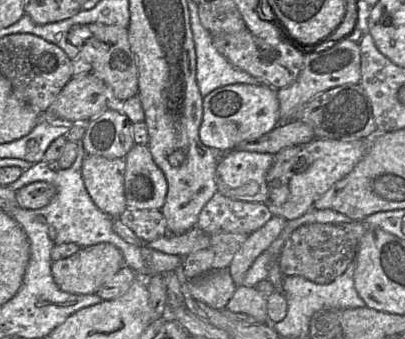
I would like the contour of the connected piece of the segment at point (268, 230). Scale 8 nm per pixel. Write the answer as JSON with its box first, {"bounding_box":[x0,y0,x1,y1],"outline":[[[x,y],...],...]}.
{"bounding_box":[227,215,286,286],"outline":[[[273,215],[264,226],[248,236],[227,268],[236,286],[242,285],[251,265],[278,238],[286,221],[281,216]]]}

